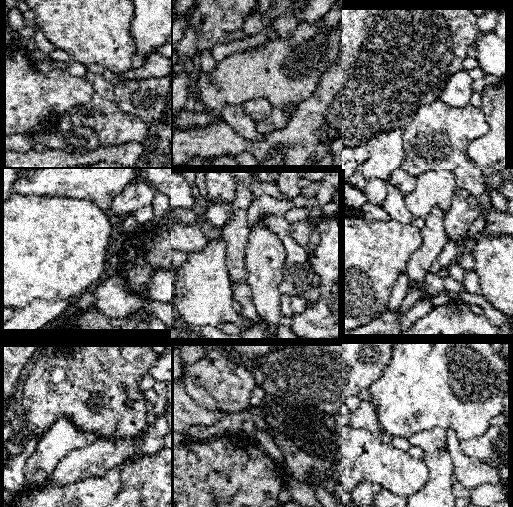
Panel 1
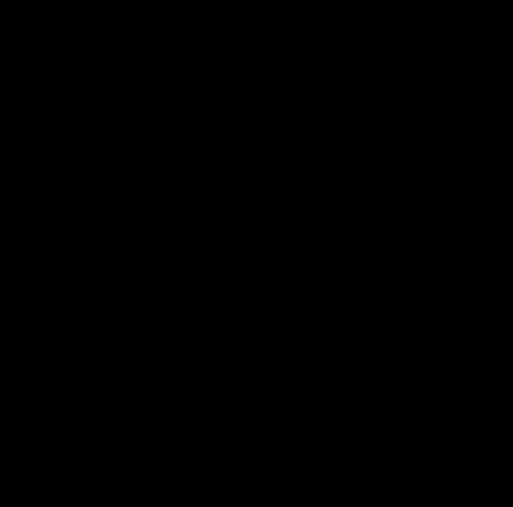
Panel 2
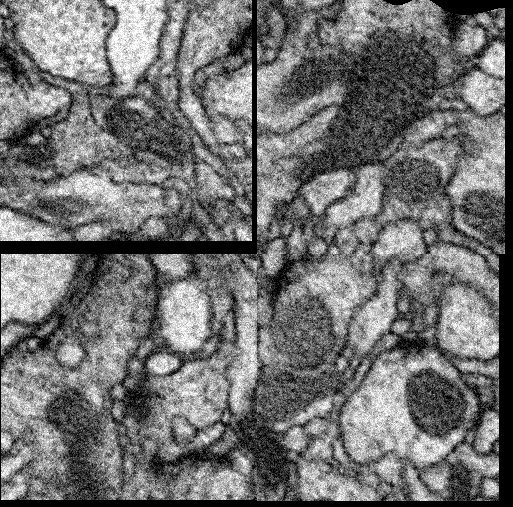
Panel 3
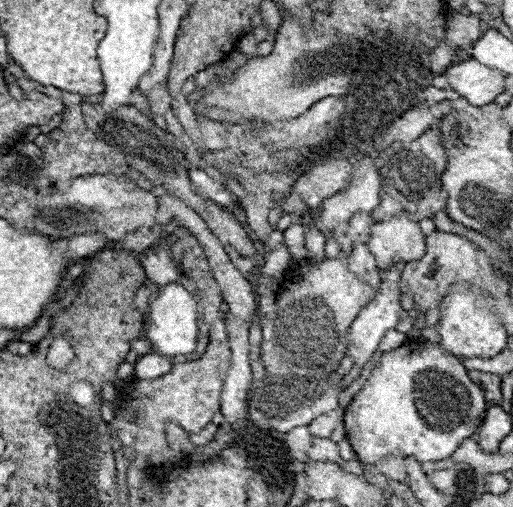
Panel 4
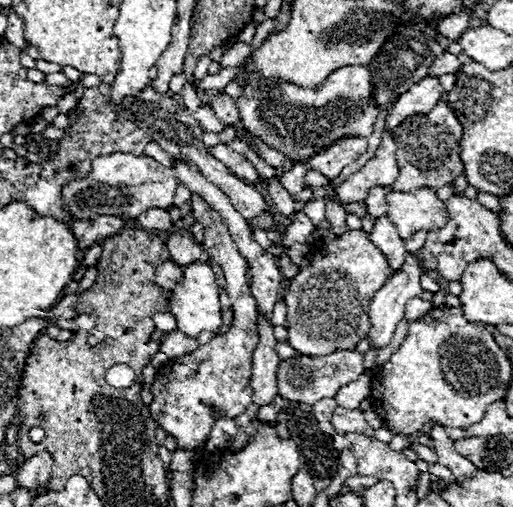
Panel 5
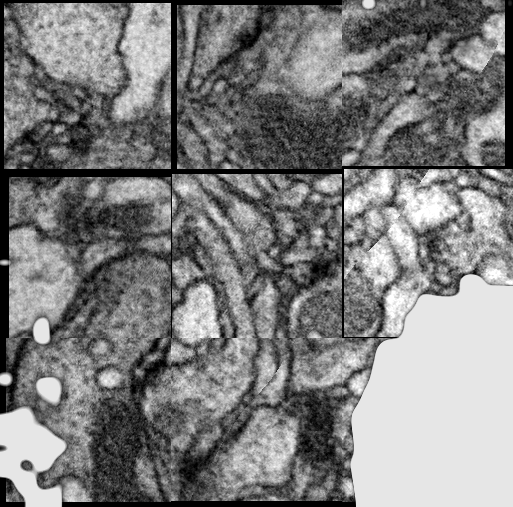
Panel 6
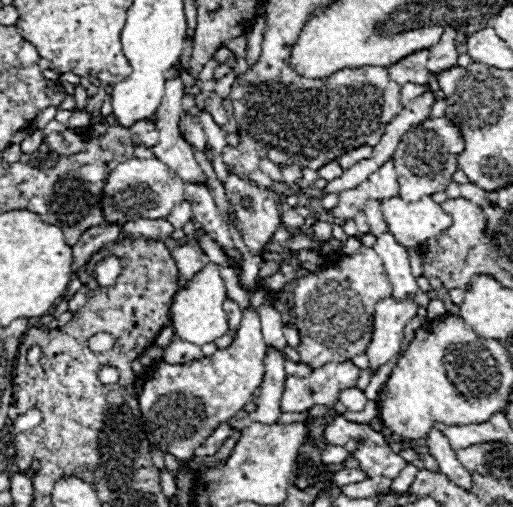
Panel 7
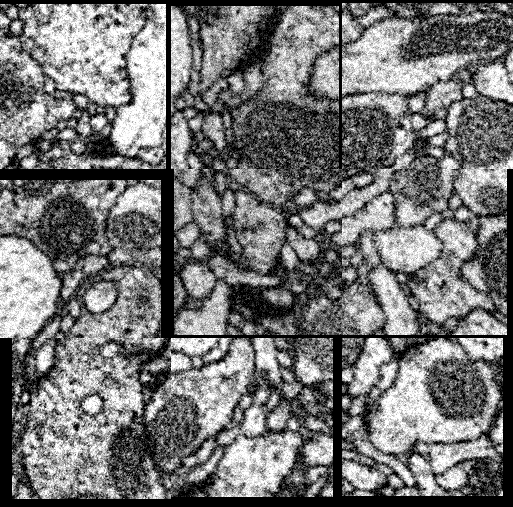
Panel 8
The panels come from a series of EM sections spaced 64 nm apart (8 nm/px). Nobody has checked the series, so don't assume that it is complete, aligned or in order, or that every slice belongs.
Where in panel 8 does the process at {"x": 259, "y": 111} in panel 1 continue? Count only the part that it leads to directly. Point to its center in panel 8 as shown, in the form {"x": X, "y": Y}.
{"x": 213, "y": 128}

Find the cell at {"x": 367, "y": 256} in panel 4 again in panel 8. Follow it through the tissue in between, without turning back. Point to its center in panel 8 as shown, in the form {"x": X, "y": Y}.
{"x": 401, "y": 321}

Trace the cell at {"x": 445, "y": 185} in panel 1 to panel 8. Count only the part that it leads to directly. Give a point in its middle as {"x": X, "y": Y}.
{"x": 407, "y": 249}

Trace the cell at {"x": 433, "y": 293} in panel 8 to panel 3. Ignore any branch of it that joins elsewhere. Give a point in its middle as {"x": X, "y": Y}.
{"x": 443, "y": 260}

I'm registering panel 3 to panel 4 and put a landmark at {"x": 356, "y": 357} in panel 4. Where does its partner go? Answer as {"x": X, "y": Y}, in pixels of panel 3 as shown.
{"x": 351, "y": 359}

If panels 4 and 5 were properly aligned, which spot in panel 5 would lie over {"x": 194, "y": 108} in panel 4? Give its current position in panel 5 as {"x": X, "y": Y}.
{"x": 211, "y": 83}

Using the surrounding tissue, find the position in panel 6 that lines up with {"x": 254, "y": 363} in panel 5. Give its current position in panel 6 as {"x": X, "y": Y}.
{"x": 254, "y": 369}

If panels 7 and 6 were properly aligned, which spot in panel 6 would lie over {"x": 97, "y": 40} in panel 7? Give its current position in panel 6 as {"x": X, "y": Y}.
{"x": 94, "y": 53}

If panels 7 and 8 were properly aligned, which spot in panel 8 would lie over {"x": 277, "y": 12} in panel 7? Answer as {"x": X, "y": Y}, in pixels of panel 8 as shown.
{"x": 287, "y": 40}

